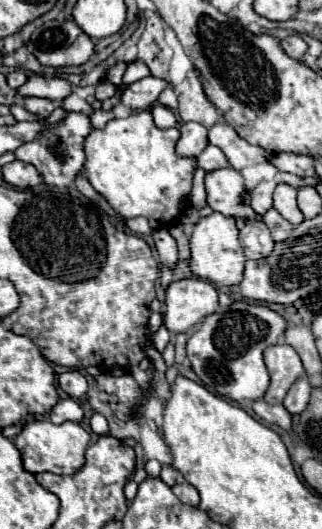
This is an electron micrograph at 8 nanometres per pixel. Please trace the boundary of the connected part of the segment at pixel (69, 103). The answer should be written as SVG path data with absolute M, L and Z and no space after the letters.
M72 93L70 96L66 97L61 106L68 112L82 112L87 115L93 112L91 105L85 100L79 98L75 93Z

